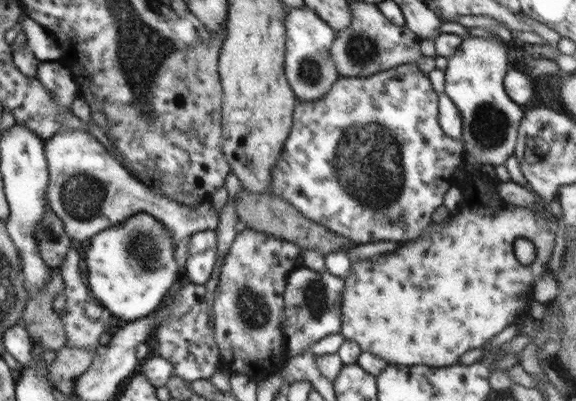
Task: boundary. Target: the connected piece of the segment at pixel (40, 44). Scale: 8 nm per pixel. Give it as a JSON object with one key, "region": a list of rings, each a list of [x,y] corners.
{"region":[[[27,16],[21,21],[21,29],[26,35],[27,46],[40,62],[60,61],[63,51],[55,38],[39,23]]]}

